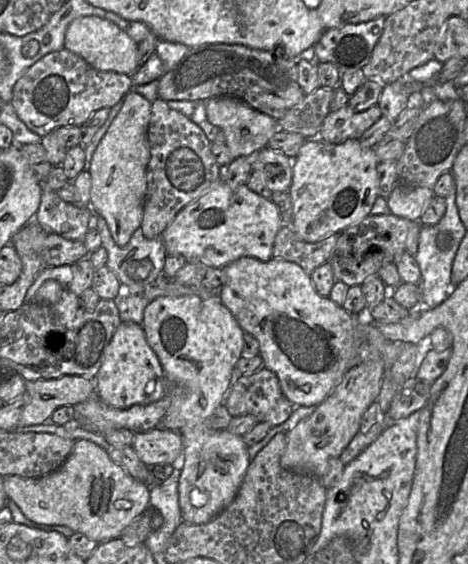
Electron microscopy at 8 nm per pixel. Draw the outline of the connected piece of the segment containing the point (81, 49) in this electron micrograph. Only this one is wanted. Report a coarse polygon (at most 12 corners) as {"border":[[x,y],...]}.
{"border":[[98,16],[74,19],[64,48],[99,71],[132,75],[137,43]]}

